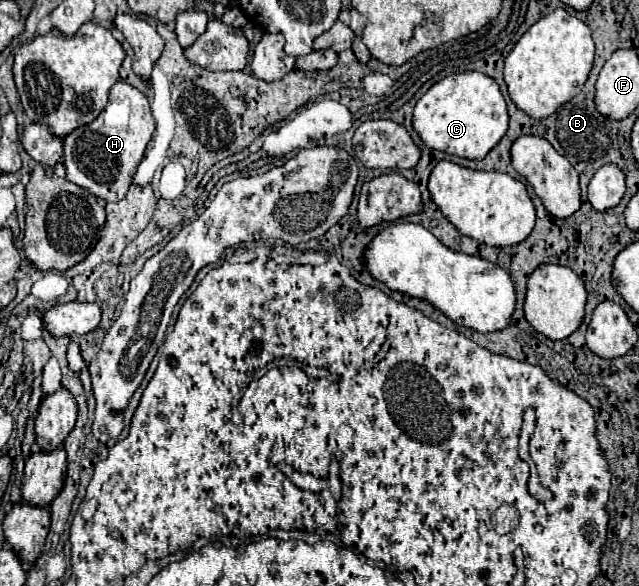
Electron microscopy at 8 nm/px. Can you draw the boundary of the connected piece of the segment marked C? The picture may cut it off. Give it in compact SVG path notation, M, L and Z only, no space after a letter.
M462 72L436 82L414 108L414 130L428 148L482 160L506 134L508 110L500 86L482 72Z

